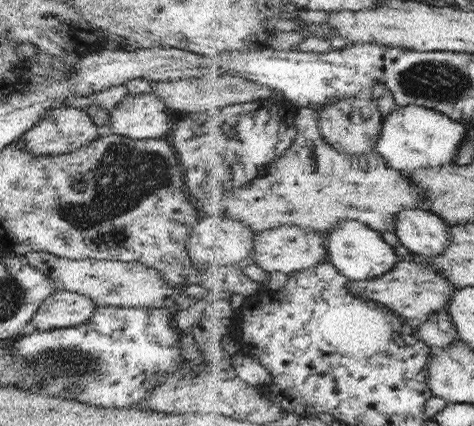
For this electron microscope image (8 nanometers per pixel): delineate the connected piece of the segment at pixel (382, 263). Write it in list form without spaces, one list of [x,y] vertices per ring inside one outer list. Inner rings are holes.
[[[346,220],[338,224],[330,233],[327,244],[327,260],[336,264],[336,268],[352,281],[370,280],[382,277],[402,259],[395,252],[394,246],[384,240],[382,233],[357,220]]]

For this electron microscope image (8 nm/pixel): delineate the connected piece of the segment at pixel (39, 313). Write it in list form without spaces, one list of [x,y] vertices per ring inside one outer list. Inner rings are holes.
[[[56,290],[36,309],[30,322],[36,330],[52,330],[78,326],[90,320],[96,304],[78,292]]]

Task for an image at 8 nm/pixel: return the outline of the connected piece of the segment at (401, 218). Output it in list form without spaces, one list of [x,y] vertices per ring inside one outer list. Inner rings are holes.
[[[408,209],[396,215],[395,234],[411,252],[428,257],[444,254],[450,247],[450,234],[446,220],[434,212]]]

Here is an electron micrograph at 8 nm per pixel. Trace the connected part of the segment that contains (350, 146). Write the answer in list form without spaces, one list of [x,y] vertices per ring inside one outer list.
[[[348,97],[319,107],[320,128],[332,149],[353,155],[374,152],[378,147],[385,116],[382,116],[376,101],[368,97]]]

